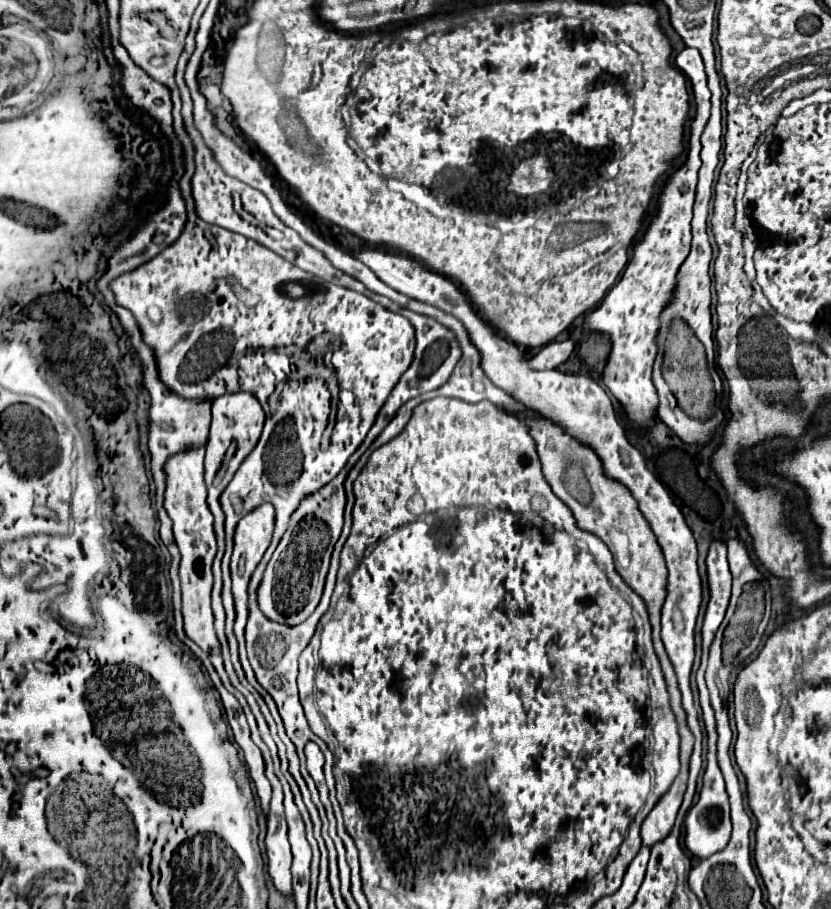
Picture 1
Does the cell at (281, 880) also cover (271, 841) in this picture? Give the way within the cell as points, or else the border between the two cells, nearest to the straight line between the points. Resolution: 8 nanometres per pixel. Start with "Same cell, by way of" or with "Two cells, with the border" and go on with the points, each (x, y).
Same cell, by way of (274, 868), (278, 856)

